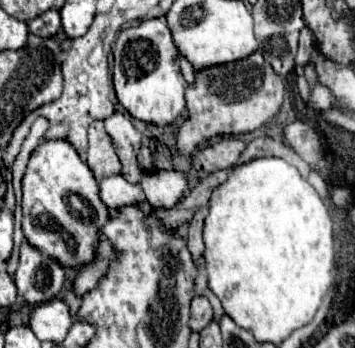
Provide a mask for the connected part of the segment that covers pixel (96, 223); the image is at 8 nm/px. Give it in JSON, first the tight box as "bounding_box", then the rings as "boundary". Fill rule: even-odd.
{"bounding_box":[22,139,110,267],"boundary":[[[64,139],[44,141],[30,157],[22,177],[22,229],[28,243],[60,267],[84,267],[96,257],[100,229],[110,221],[108,207],[100,199],[100,187],[92,169]]]}

